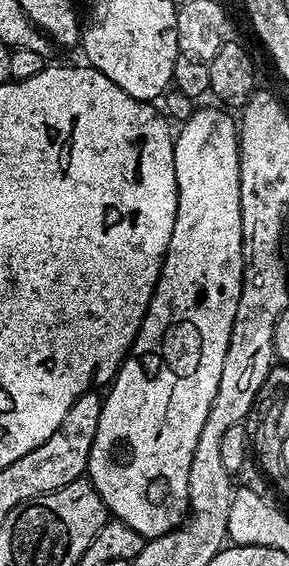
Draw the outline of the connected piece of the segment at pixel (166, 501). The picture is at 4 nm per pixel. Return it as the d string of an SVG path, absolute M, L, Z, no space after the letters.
M195 108L194 113L187 121L181 122L174 139L174 166L176 167L176 187L178 188L178 206L176 207L176 223L172 227L172 239L168 239L166 257L162 261L162 270L158 282L154 284L154 294L150 306L142 320L142 326L130 344L130 351L122 361L113 381L108 386L100 411L100 423L96 427L94 442L90 445L90 457L86 460L86 470L89 484L94 486L98 498L117 520L123 521L132 531L147 539L163 537L173 529L183 524L183 510L187 508L186 480L188 467L192 461L192 451L200 431L204 427L204 419L216 397L216 387L220 381L220 371L224 369L224 355L228 351L228 339L232 331L232 323L236 315L236 303L240 299L242 290L242 212L240 211L240 155L238 154L238 125L229 117L227 110Z

